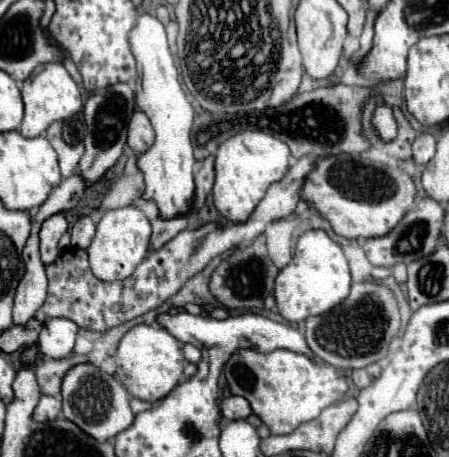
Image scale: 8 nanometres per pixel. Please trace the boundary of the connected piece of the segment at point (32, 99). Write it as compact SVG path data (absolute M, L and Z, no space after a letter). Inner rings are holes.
M51 62L51 64L45 64L45 66L47 68L43 68L41 72L37 72L35 76L27 78L23 82L23 88L21 88L21 96L23 96L23 102L25 102L25 118L21 122L19 132L23 136L27 136L27 138L43 136L45 130L53 122L65 120L65 118L77 114L81 110L81 106L83 106L81 88L69 76L69 72L65 70L65 66L59 64L59 62Z

